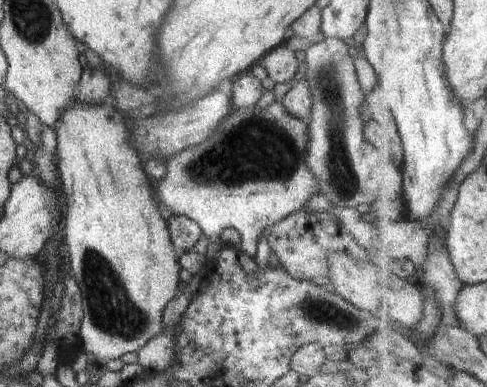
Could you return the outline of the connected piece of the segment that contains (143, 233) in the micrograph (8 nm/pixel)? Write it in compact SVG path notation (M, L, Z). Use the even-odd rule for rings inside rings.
M75 101L65 112L59 114L57 126L54 128L57 134L57 168L60 192L63 197L63 219L62 219L62 245L67 254L66 267L75 278L79 291L81 292L81 304L83 319L80 323L80 338L85 352L93 354L97 360L105 363L112 359L120 359L129 352L138 352L149 340L157 336L162 330L162 319L165 308L170 301L175 299L180 285L179 274L183 269L175 252L175 246L170 238L167 221L164 220L158 210L158 204L153 195L153 182L149 180L143 170L142 162L138 152L129 142L129 133L125 126L123 114L115 108L106 104L101 106L85 106L83 102Z

